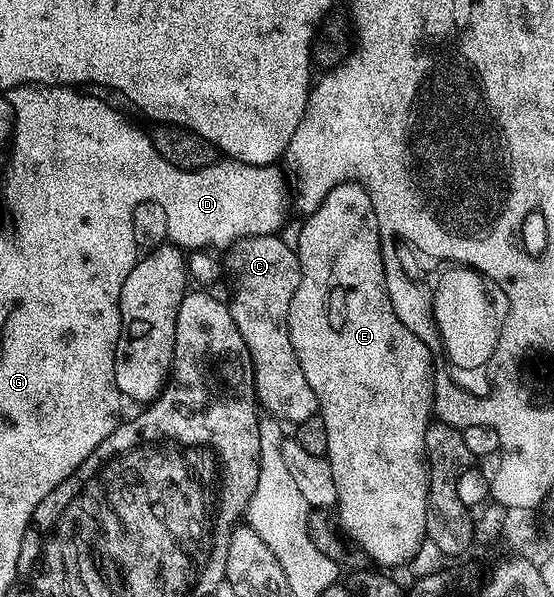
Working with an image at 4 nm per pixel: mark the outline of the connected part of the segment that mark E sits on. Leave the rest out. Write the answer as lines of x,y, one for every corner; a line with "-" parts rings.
350,183
337,186
331,190
311,213
299,232
299,269
301,270
301,282
297,282
297,290
293,294
293,302
289,302
289,314
287,315
287,329
289,338
293,342
293,350
297,354
297,362
301,366
301,374
309,381
309,386
319,403
317,415
325,422
325,431
329,433
329,450
327,461
333,470
333,482
337,482
337,520
342,531
348,537
356,540
364,557
368,561
376,560
376,565
387,570
395,570
398,564
406,565
417,554
417,550
427,539
427,451
425,450
425,434
427,427
433,422
433,405
435,402
435,365
429,346
397,318
393,310
393,302
387,293
385,282
385,266
383,265
383,251
379,241
379,227
377,226
377,214
373,214
373,202
369,194
360,184

